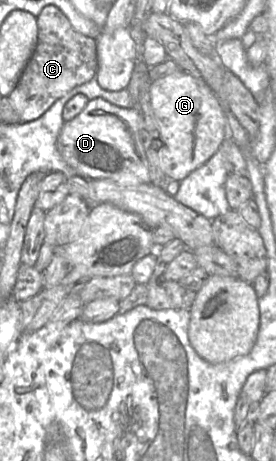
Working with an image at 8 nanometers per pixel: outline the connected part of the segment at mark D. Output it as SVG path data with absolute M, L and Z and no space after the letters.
M99 97L90 99L80 113L64 121L57 143L63 159L86 179L110 179L122 186L150 182L141 141L141 116L134 108L119 107Z

